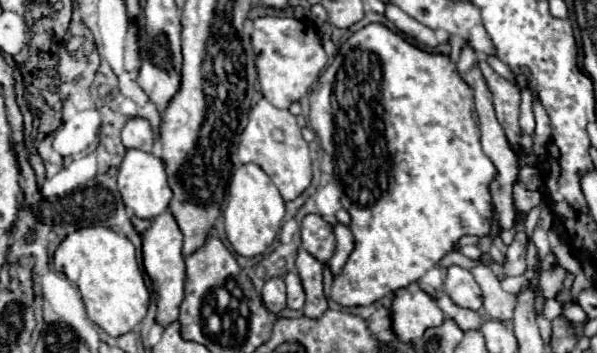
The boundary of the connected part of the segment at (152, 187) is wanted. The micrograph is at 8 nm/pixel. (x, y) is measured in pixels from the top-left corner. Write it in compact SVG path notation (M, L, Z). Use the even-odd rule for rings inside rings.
M142 149L126 151L118 173L118 189L126 207L130 207L140 219L154 219L162 215L172 199L172 189L168 185L166 175L166 163L162 161L162 157L156 157L154 153L146 153Z

